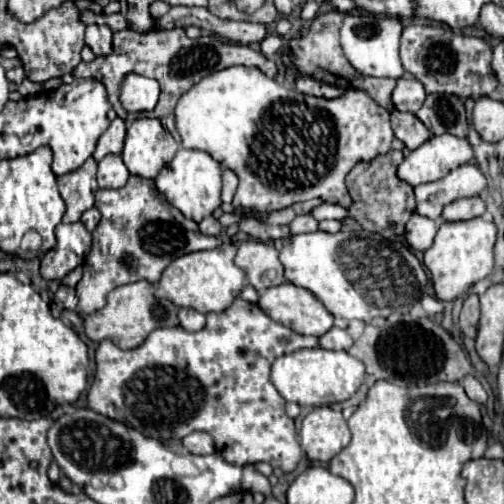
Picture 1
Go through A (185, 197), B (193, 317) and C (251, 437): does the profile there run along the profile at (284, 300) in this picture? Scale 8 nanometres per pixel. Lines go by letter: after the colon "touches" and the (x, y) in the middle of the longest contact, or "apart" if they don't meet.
A: apart
B: apart
C: touches (282, 323)

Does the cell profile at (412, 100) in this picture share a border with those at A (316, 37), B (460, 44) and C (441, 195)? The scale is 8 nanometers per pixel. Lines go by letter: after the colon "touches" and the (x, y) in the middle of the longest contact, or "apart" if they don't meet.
A: touches (391, 94)
B: touches (418, 81)
C: apart

